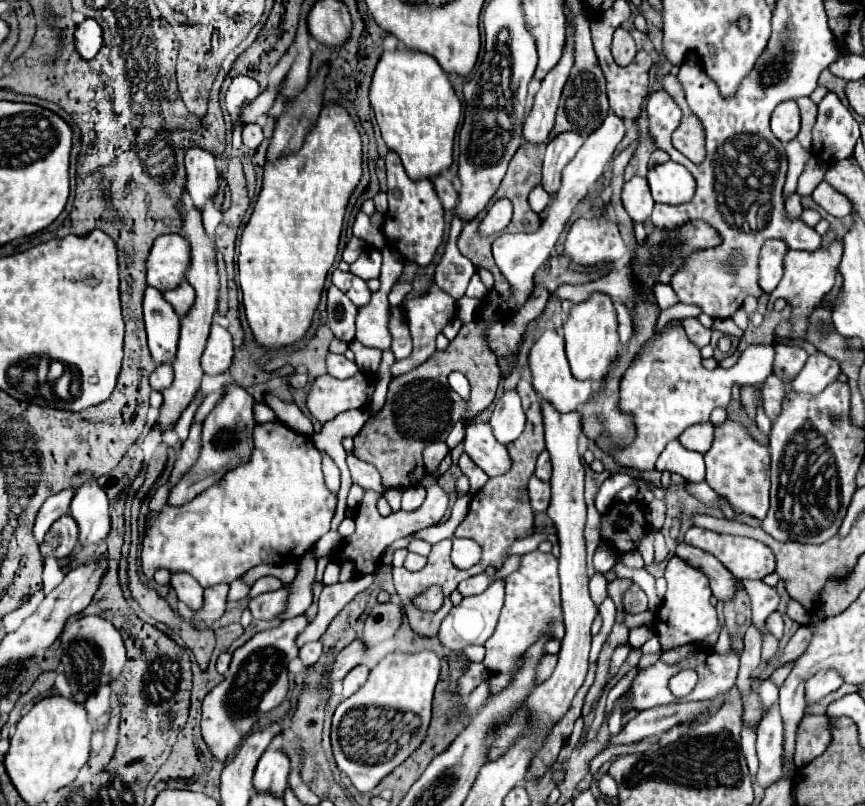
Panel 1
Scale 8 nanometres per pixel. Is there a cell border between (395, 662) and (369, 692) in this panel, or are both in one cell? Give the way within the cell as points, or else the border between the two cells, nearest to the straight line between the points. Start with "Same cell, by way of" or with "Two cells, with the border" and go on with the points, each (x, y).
Same cell, by way of (382, 679)

